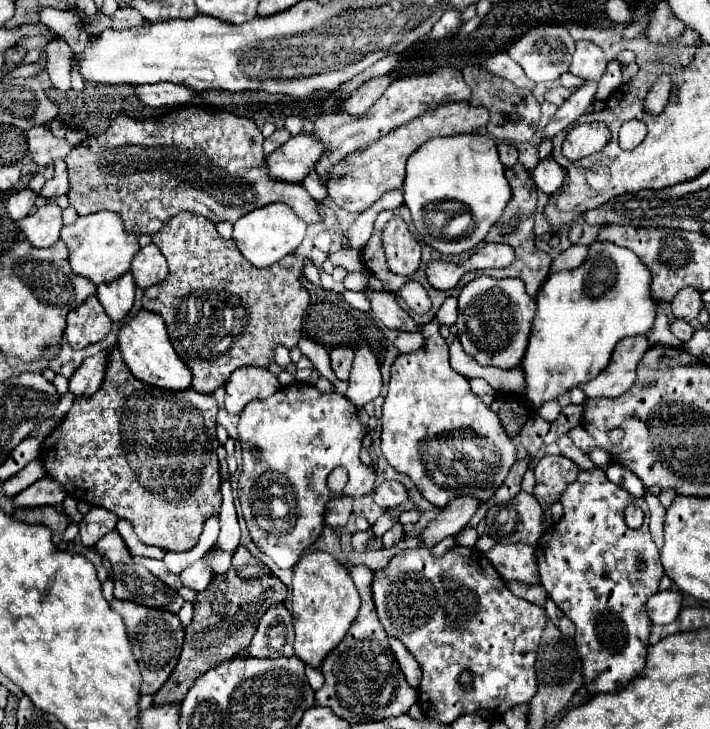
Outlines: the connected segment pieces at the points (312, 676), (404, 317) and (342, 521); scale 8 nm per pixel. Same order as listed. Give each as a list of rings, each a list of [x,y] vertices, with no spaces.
[[[306,666],[306,678],[308,678],[308,682],[310,682],[310,686],[312,686],[312,690],[316,692],[316,690],[320,690],[320,686],[324,684],[324,676],[320,674],[320,670],[316,670],[316,668],[310,668],[310,666]]]
[[[366,286],[362,292],[364,292],[366,298],[370,300],[370,308],[372,308],[376,320],[380,320],[386,328],[406,330],[406,332],[414,332],[414,330],[420,328],[420,326],[398,306],[394,294],[374,292],[374,290],[370,290],[370,286]]]
[[[338,496],[338,498],[332,498],[332,502],[328,502],[324,522],[326,522],[326,526],[338,530],[338,528],[346,526],[350,514],[352,514],[352,498]]]

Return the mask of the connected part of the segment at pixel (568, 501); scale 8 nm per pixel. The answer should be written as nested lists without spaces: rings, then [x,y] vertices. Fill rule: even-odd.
[[[602,468],[580,470],[578,478],[560,496],[560,502],[564,506],[562,520],[544,532],[536,546],[540,584],[576,626],[574,640],[582,662],[586,690],[590,694],[620,692],[646,666],[646,652],[650,648],[648,636],[652,626],[646,612],[646,600],[658,592],[658,584],[664,574],[660,552],[648,532],[648,506],[644,500],[632,498],[632,494],[628,494],[624,488],[610,484]],[[636,502],[644,510],[644,524],[638,530],[628,528],[624,522],[624,508]]]

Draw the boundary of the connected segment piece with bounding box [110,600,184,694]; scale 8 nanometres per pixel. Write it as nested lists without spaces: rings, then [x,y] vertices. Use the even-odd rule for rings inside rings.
[[[112,600],[110,606],[122,616],[122,620],[126,624],[132,652],[136,656],[140,670],[142,670],[142,694],[158,692],[160,686],[172,674],[172,670],[180,658],[184,628],[182,628],[178,616],[172,612],[166,612],[166,610],[146,608],[146,606],[140,606],[134,602],[122,602],[122,600]]]

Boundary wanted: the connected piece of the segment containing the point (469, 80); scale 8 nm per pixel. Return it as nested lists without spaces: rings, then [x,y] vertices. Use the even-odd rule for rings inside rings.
[[[464,66],[462,74],[464,74],[468,88],[472,90],[470,104],[490,108],[492,118],[486,128],[494,138],[506,140],[506,142],[528,142],[534,136],[538,122],[540,122],[540,104],[536,102],[530,90],[518,88],[516,84],[506,82],[504,78],[496,78],[488,70],[476,68],[476,66]]]

